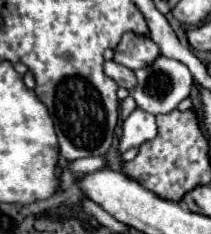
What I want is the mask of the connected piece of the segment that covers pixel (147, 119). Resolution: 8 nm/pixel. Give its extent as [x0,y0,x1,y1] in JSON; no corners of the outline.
[118,109,156,153]

